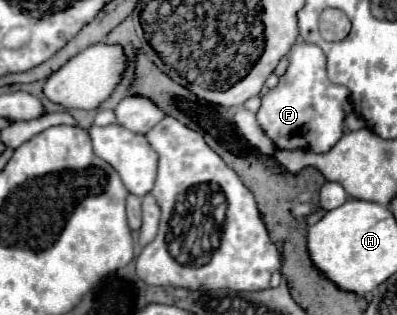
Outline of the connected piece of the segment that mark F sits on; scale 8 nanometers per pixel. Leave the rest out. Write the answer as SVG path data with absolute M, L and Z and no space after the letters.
M297 42L289 52L289 68L281 76L279 86L261 98L257 122L279 150L307 148L313 152L327 152L343 134L345 112L351 110L349 90L337 86L327 78L325 54L319 46Z

